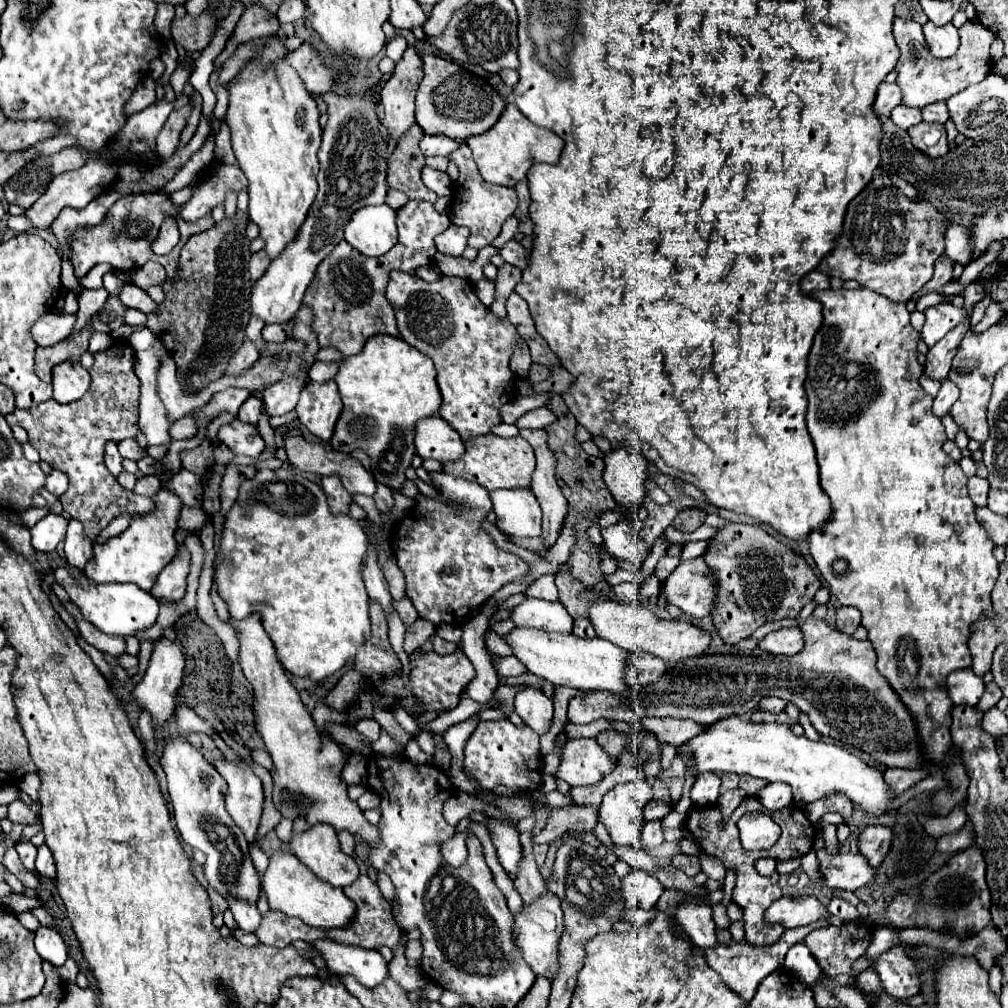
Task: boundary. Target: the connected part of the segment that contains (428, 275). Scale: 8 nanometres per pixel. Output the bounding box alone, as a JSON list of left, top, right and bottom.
[415,262,441,282]

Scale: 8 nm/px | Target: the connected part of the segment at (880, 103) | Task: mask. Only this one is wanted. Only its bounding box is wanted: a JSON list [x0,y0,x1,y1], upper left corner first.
[873,84,901,116]

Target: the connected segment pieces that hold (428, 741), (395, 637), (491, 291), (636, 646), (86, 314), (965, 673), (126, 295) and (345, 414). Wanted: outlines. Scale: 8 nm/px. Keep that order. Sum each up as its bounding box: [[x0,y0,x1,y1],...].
[[416,730,435,756],[388,609,410,681],[475,280,497,306],[587,600,711,662],[73,288,109,330],[945,668,985,706],[121,284,159,314],[331,334,441,488]]

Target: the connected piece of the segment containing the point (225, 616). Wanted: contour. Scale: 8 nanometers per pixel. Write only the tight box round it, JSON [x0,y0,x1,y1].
[210,582,229,622]

